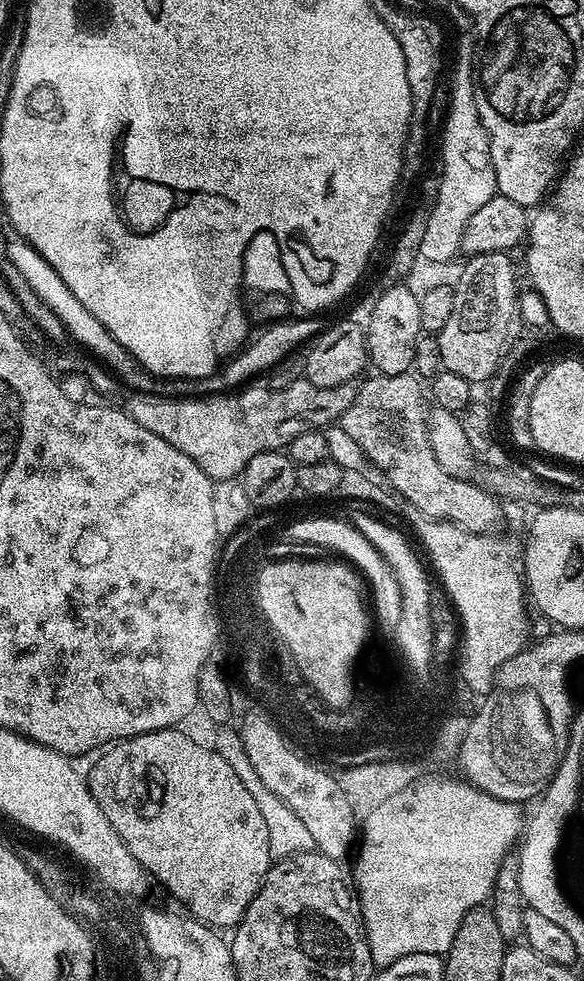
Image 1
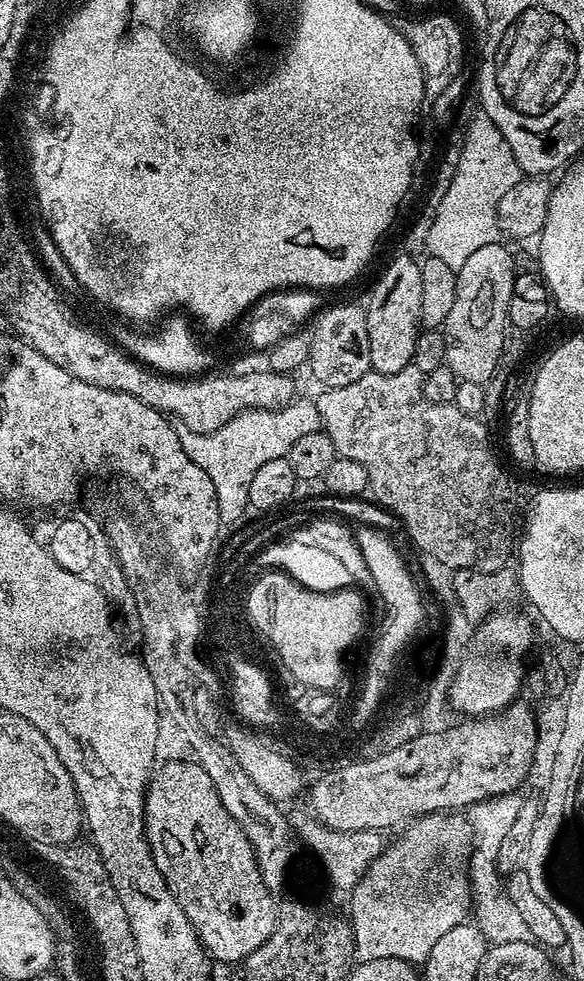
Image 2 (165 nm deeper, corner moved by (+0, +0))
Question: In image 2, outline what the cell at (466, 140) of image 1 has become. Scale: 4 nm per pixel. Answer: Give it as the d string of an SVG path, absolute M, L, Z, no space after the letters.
M476 120L476 124L472 124L472 136L468 136L468 147L460 162L456 183L454 183L452 191L448 193L447 200L444 200L440 216L437 216L436 225L432 228L433 256L446 262L446 266L459 270L466 262L466 258L470 258L470 254L474 254L474 250L482 250L482 246L497 243L501 239L502 233L498 226L496 207L502 194L506 194L506 190L510 190L510 186L514 186L521 179L520 167L502 130L498 130L498 126L494 126L494 124L488 124L488 120Z

